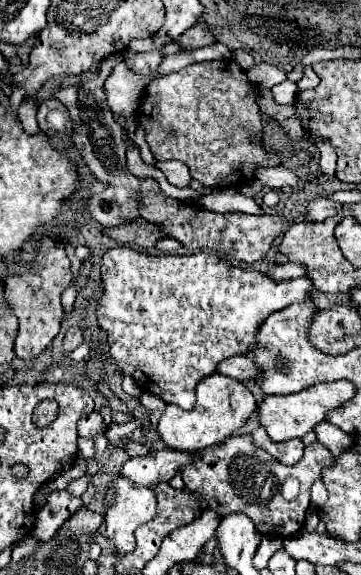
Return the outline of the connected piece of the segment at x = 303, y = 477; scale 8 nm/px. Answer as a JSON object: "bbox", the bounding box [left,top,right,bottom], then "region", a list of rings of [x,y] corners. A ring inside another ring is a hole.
{"bbox":[181,434,335,538],"region":[[[241,434],[231,436],[227,442],[215,448],[193,452],[193,462],[183,466],[181,474],[187,490],[201,494],[207,500],[207,506],[221,518],[229,512],[243,512],[255,522],[255,528],[261,534],[287,538],[303,530],[311,486],[317,478],[321,478],[323,468],[331,464],[335,464],[335,456],[321,442],[309,444],[305,448],[305,456],[295,466],[285,466],[265,450],[257,448],[249,434]],[[289,476],[297,478],[301,484],[299,496],[291,502],[281,496],[281,486]]]}

